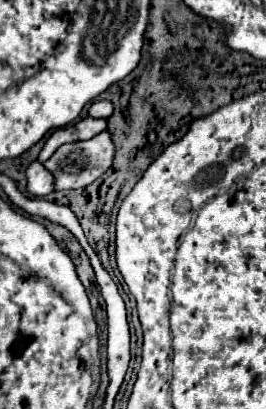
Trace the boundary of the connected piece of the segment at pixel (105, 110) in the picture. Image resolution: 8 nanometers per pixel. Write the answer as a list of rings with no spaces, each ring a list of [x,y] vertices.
[[[98,100],[98,102],[94,102],[94,104],[90,106],[88,116],[92,116],[92,118],[108,118],[108,116],[112,114],[112,110],[114,110],[114,106],[112,106],[110,102]]]

